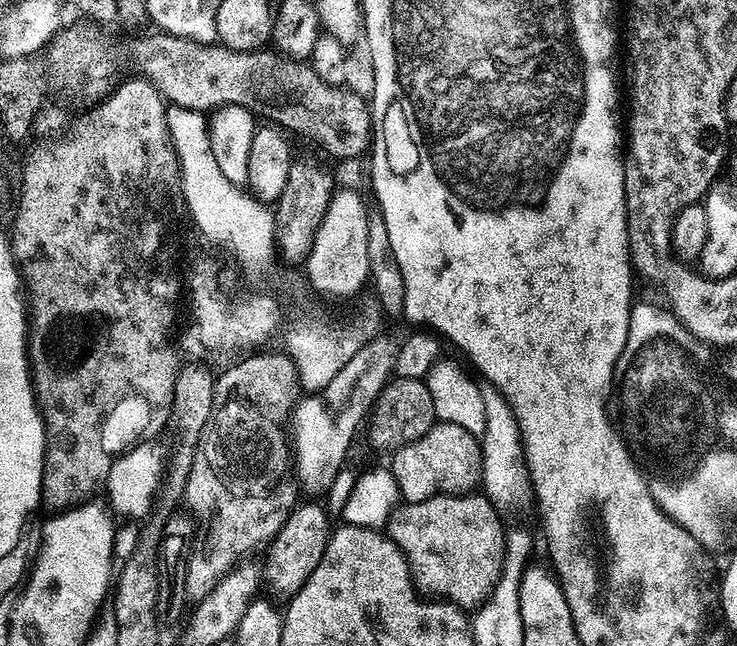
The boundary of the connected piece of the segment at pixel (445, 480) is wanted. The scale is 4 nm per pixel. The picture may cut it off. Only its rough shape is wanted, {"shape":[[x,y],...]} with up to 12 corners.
{"shape":[[438,422],[395,449],[401,497],[466,494],[482,480],[477,436]]}

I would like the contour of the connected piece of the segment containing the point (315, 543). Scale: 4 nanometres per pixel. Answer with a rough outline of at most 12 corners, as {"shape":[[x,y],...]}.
{"shape":[[297,503],[270,541],[262,576],[299,590],[322,562],[334,523]]}

